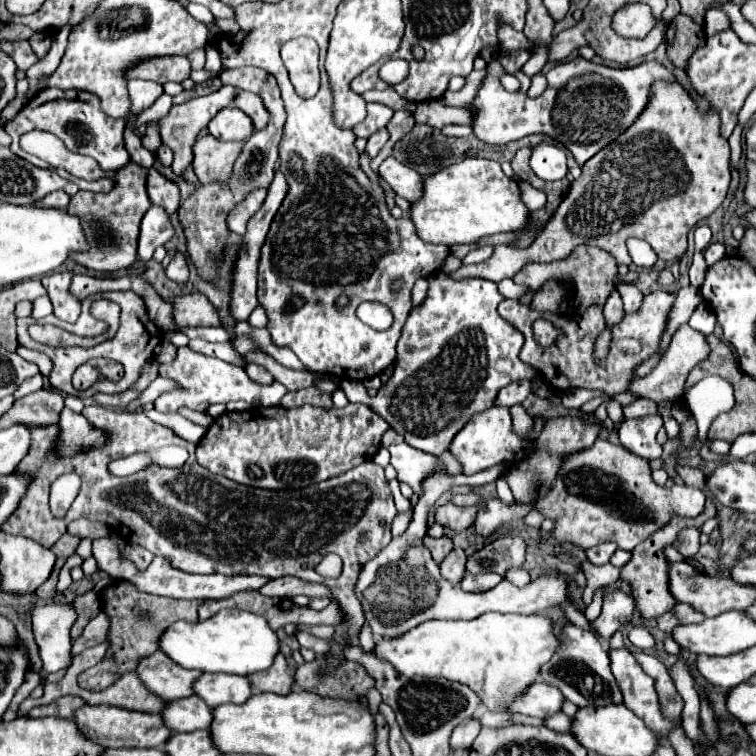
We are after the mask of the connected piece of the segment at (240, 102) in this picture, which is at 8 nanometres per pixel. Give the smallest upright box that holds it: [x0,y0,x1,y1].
[233,92,269,130]

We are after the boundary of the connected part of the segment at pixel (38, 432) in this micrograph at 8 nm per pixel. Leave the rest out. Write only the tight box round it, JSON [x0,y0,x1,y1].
[1,404,397,676]

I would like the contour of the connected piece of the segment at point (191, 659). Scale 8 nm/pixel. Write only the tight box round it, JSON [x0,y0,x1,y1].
[159,608,279,676]

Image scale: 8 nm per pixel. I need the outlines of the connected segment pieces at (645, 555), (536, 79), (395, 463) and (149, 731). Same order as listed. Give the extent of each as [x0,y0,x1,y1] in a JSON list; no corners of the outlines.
[[621,500,715,618],[527,74,547,98],[391,442,441,496],[73,706,171,748]]

